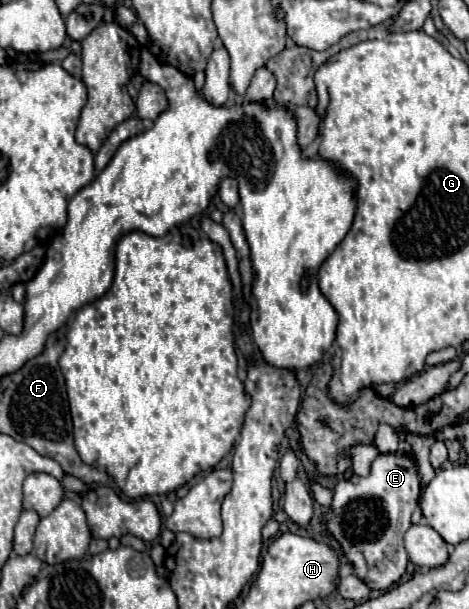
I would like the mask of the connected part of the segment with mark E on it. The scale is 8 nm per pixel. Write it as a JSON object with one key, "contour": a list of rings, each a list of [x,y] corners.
{"contour":[[[379,454],[369,476],[351,476],[337,480],[333,504],[323,516],[325,528],[337,538],[345,558],[369,588],[387,590],[395,584],[409,562],[403,546],[403,534],[411,526],[411,514],[419,500],[421,478],[411,456]]]}

